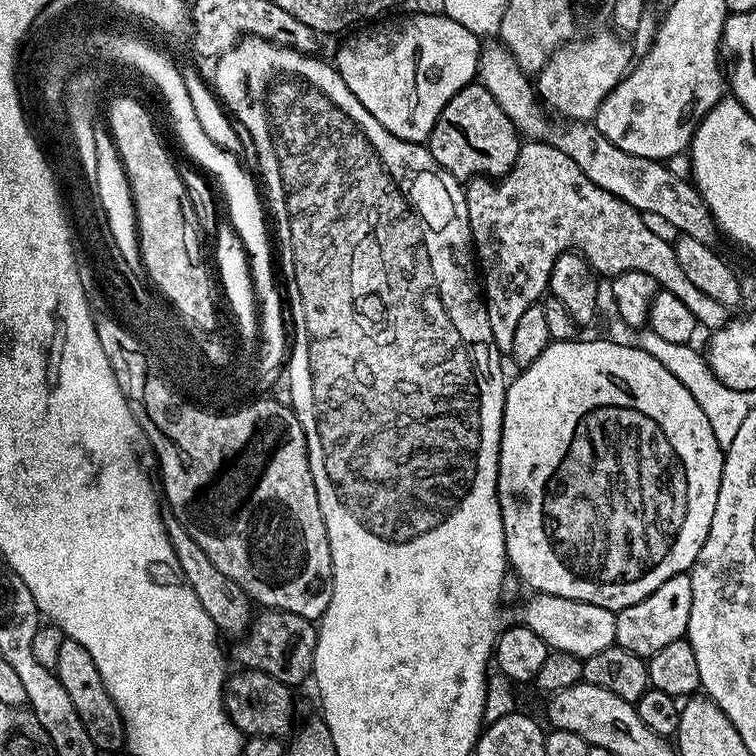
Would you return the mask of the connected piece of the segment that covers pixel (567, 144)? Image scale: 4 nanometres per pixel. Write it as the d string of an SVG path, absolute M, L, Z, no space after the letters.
M499 42L485 43L481 47L478 80L486 90L490 90L490 94L494 94L494 102L498 102L498 106L502 106L502 110L506 110L506 114L517 132L533 140L543 140L546 144L553 144L558 150L562 150L562 154L574 158L574 162L578 162L578 170L582 170L582 174L586 174L586 178L590 178L590 182L594 182L594 186L602 186L602 190L622 198L622 202L634 206L640 213L649 211L666 218L666 221L676 228L677 233L690 238L698 238L698 242L709 246L717 243L715 241L716 236L718 237L716 223L706 202L700 197L700 192L696 189L695 184L683 176L675 176L668 168L667 163L650 158L638 158L638 154L626 154L626 150L618 150L618 146L614 146L614 142L610 142L610 138L606 138L597 130L595 123L556 122L560 124L551 124L544 117L545 109L542 107L535 83L530 79L529 73L524 72L518 66L516 59L508 53L503 44Z

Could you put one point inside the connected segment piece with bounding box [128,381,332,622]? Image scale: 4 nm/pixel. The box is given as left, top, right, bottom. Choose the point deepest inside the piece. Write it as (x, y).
(241, 486)

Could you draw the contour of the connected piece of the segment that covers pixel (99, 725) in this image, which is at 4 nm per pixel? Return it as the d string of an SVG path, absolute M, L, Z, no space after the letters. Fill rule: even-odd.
M65 638L62 646L58 646L54 671L58 682L62 682L62 690L66 690L70 702L74 702L74 710L78 710L78 718L82 718L82 726L86 726L86 734L90 734L90 742L94 742L96 749L101 754L123 749L126 744L124 723L118 706L114 706L102 682L102 674L98 674L98 666L94 666L94 658L86 654L86 650L79 642Z

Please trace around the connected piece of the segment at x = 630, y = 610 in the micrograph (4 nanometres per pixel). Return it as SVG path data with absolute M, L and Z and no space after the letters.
M681 574L662 582L654 594L642 598L634 606L626 606L616 613L615 647L625 648L645 658L658 654L662 646L685 639L690 622L690 602L692 601L691 575Z

